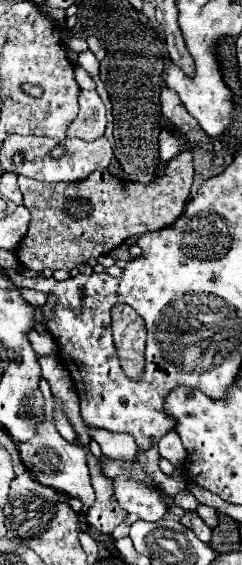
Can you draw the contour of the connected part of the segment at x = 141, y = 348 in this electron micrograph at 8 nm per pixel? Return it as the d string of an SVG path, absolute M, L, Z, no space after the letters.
M115 304L111 316L113 340L117 346L121 368L131 380L139 380L145 370L145 322L129 304Z

